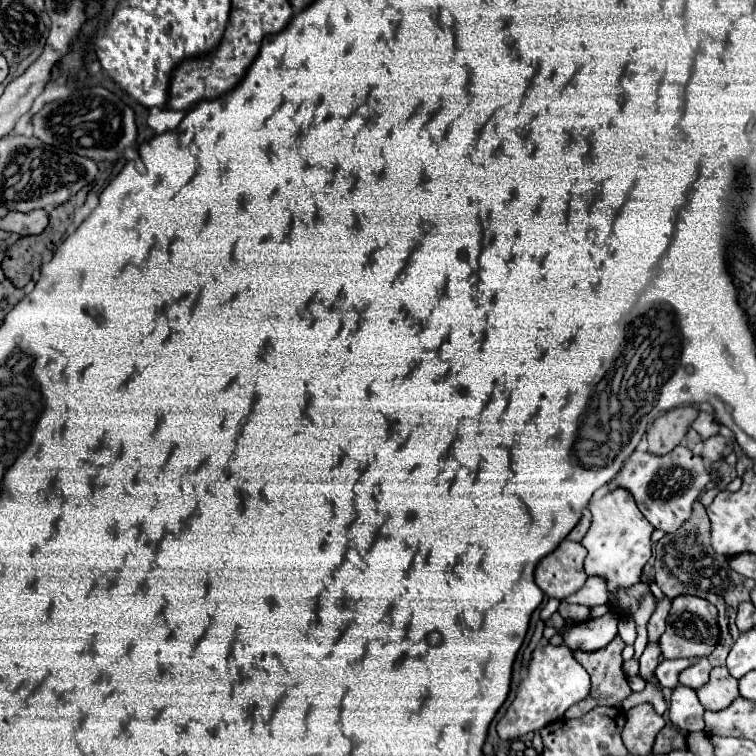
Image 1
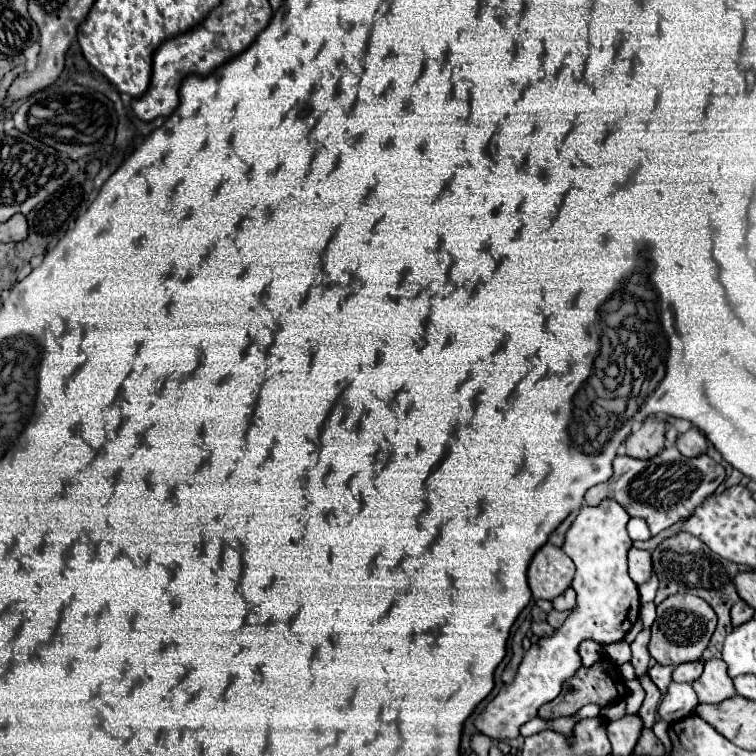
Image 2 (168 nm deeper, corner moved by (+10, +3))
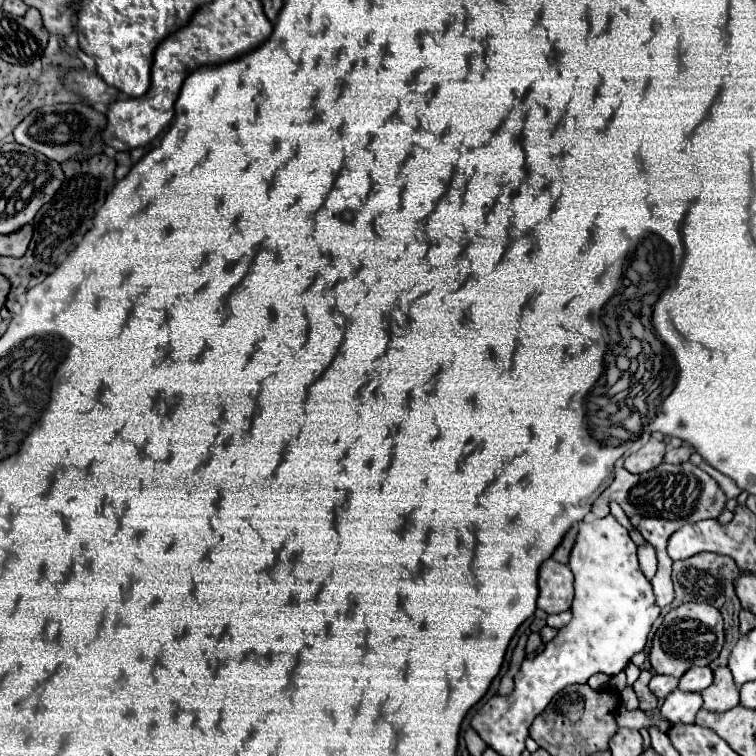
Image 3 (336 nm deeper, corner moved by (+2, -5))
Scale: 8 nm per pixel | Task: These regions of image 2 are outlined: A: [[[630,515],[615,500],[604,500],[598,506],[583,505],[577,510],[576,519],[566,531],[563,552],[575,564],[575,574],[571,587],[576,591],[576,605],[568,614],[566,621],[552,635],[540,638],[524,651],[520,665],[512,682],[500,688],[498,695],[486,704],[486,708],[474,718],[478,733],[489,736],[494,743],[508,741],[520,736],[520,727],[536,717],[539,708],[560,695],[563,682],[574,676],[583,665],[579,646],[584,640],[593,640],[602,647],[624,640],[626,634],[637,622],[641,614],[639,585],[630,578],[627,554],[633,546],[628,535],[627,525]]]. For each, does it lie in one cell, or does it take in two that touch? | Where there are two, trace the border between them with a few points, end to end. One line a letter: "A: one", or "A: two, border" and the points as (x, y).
A: one

